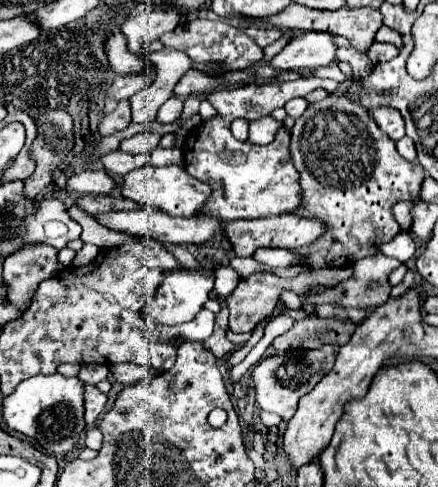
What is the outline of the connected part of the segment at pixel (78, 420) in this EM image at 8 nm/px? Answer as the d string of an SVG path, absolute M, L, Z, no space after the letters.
M61 374L31 376L23 380L13 394L3 398L3 420L9 428L37 440L45 452L67 454L77 446L81 434L85 432L83 382L79 378L65 378Z

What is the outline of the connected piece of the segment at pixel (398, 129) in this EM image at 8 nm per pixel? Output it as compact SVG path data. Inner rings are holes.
M377 108L377 110L369 110L373 120L379 124L379 128L383 132L387 132L387 136L391 140L399 140L405 136L405 124L403 124L403 118L397 110L393 108Z

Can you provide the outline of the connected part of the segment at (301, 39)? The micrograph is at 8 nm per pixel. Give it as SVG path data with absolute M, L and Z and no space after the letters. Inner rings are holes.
M303 32L295 36L285 50L273 56L267 64L277 70L291 70L291 72L307 72L313 68L329 66L335 58L337 46L333 44L331 34L321 32Z

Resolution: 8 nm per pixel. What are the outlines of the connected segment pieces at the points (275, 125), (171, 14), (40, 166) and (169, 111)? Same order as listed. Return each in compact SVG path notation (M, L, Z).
M271 116L259 118L257 122L249 122L249 140L257 144L269 144L279 128L281 122L275 122Z
M165 8L165 10L145 10L137 16L131 16L125 26L121 26L121 32L127 36L129 50L135 54L145 54L147 50L143 44L151 44L161 34L169 32L179 24L179 12L177 8Z
M57 108L43 112L43 116L39 116L37 120L37 126L41 130L41 138L37 138L37 142L33 144L37 170L25 180L23 196L27 200L35 200L35 196L51 184L51 172L73 148L73 118L65 110Z
M169 98L157 112L155 116L155 122L159 124L171 124L175 122L179 116L181 116L181 110L183 110L183 100L179 98Z

